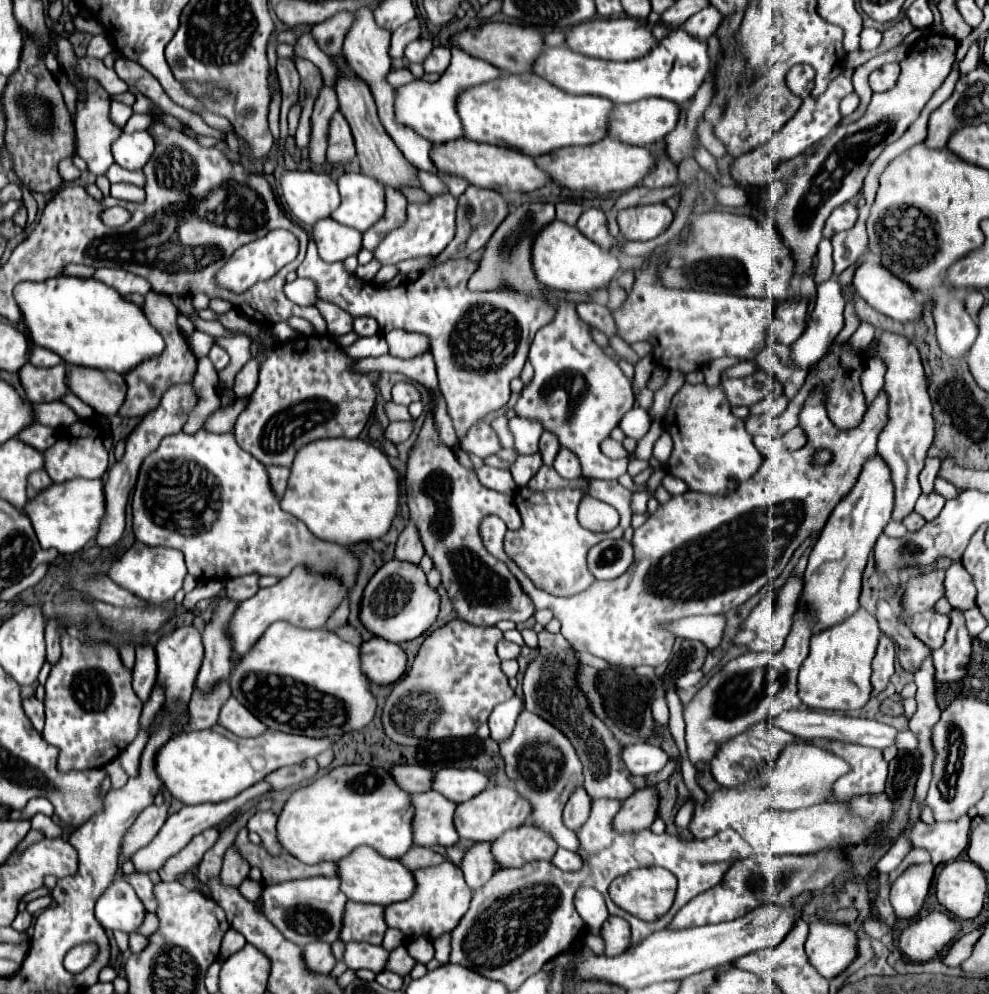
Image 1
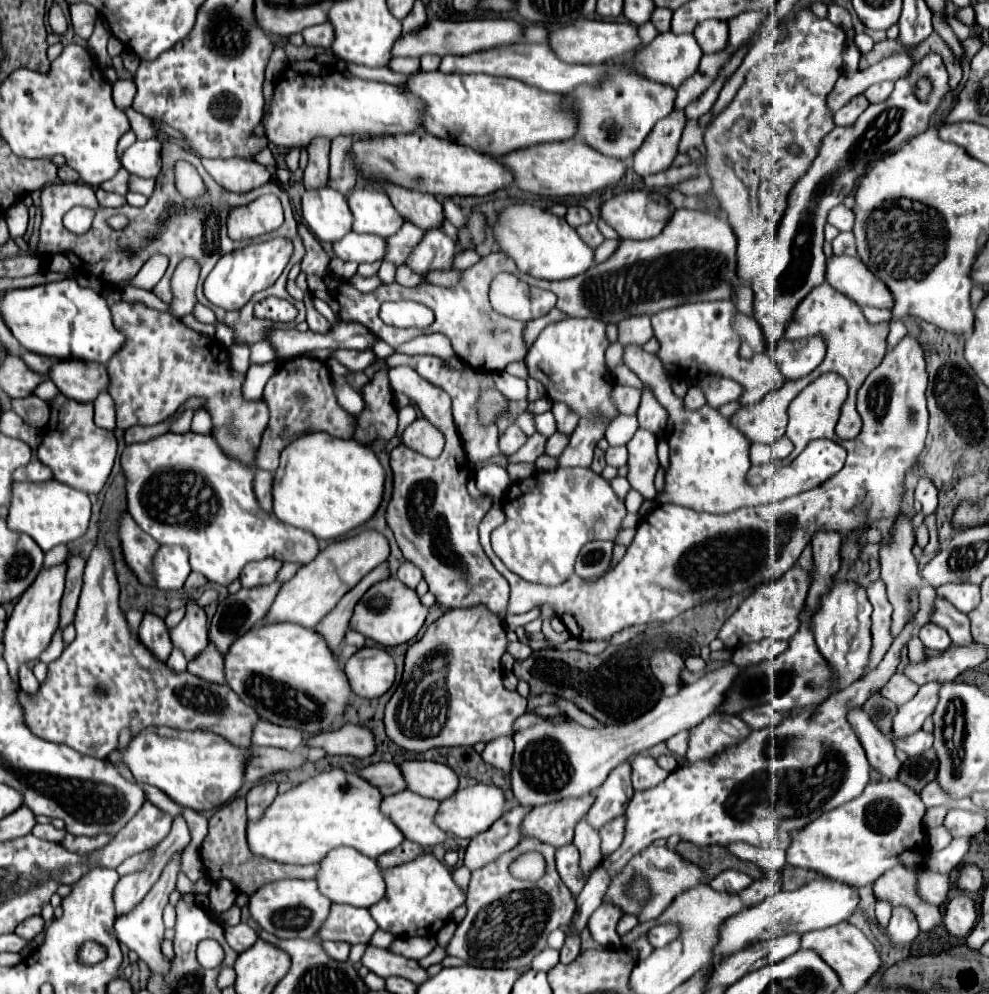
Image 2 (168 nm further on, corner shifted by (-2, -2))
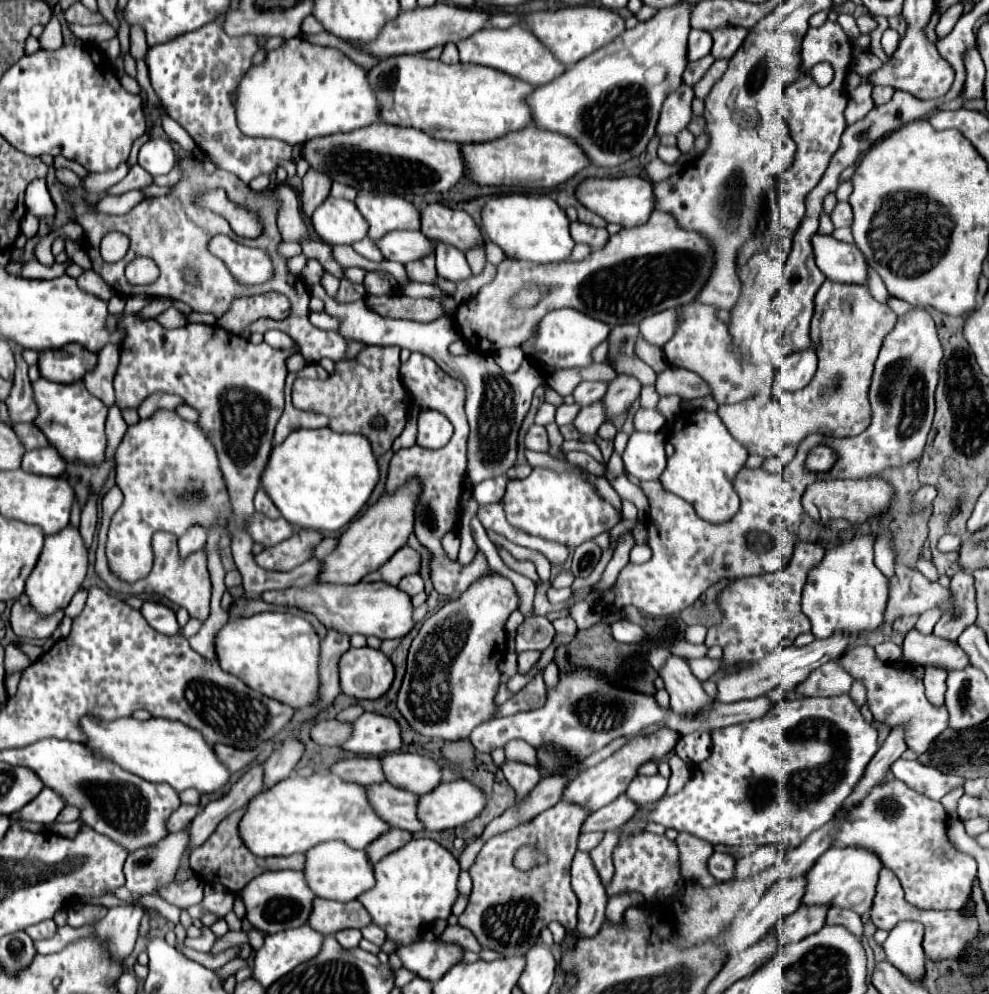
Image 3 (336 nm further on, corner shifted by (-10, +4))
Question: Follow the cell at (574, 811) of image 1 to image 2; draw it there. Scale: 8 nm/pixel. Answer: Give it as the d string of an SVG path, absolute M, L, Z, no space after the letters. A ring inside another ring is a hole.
M585 816L575 826L573 844L581 852L581 868L583 868L583 872L591 874L591 870L595 870L601 864L601 838L599 838L599 830L589 826Z

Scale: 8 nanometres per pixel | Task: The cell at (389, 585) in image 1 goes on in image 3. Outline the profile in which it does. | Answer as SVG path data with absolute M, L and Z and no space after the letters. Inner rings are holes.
M373 582L373 584L315 584L307 588L287 588L287 590L269 590L263 592L261 598L271 604L279 606L295 606L299 610L311 612L327 630L333 628L337 632L345 632L347 636L363 634L363 636L377 636L381 640L387 638L403 638L413 628L413 606L411 598L399 590L397 586Z

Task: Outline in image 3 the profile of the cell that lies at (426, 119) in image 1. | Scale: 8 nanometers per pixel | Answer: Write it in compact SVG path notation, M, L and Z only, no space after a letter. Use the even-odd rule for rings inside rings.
M289 38L279 48L271 50L261 64L249 68L249 72L239 80L233 100L237 112L239 130L247 136L263 136L285 140L291 146L305 144L317 136L329 136L337 132L351 132L355 128L379 122L377 100L369 88L365 70L347 58L339 48L309 44L301 38Z

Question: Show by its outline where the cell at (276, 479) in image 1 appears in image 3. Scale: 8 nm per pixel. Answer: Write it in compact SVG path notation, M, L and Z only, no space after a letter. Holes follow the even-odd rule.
M259 488L257 490L257 494L255 494L255 510L259 512L259 514L265 514L265 516L269 516L269 518L279 518L281 514L279 514L279 510L275 508L275 504L271 502L271 498Z

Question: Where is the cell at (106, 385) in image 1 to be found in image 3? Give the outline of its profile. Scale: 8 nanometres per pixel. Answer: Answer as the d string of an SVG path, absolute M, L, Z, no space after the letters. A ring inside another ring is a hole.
M67 344L65 348L49 348L49 352L41 350L39 354L39 372L43 378L71 384L81 380L85 372L93 370L97 364L97 354L81 348L81 344Z

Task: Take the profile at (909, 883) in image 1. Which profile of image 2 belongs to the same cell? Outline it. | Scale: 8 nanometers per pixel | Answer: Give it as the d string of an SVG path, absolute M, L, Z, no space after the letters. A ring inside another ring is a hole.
M893 906L893 914L891 914L891 920L887 926L887 934L889 934L891 944L909 946L919 934L915 914L907 906Z

